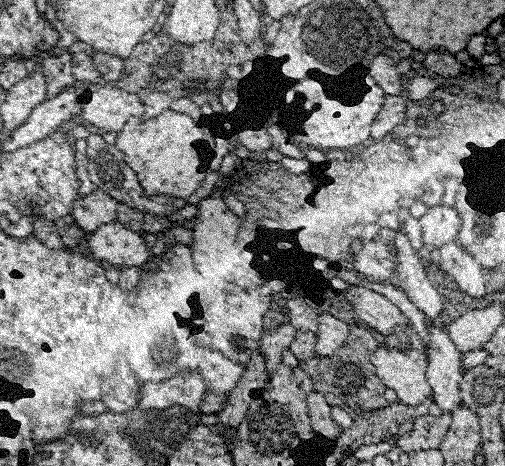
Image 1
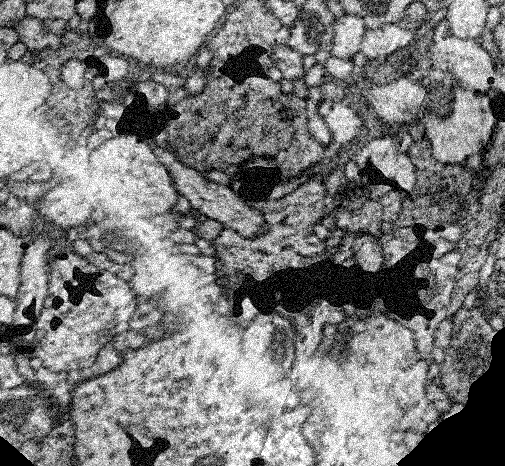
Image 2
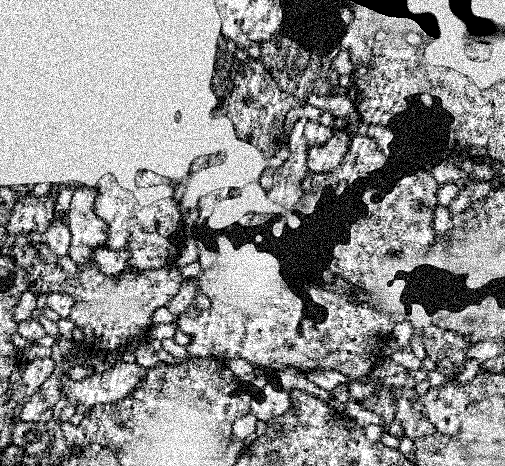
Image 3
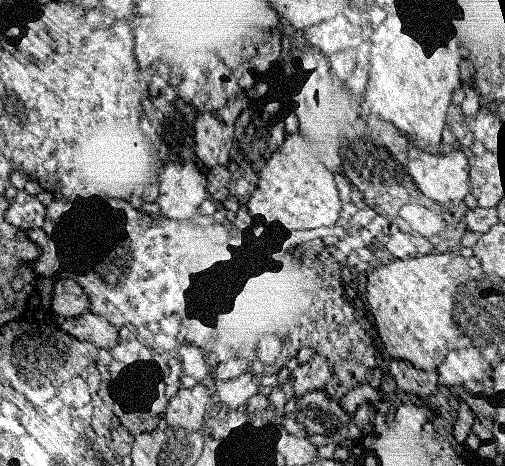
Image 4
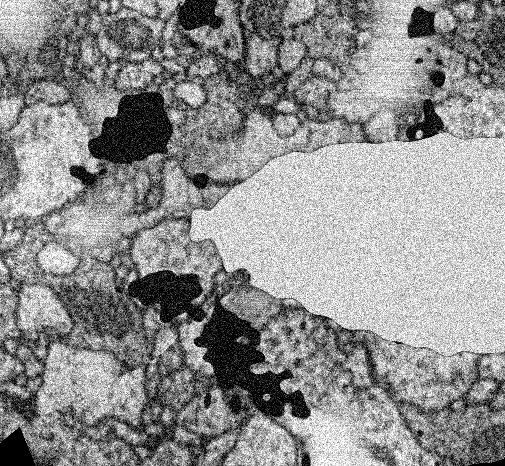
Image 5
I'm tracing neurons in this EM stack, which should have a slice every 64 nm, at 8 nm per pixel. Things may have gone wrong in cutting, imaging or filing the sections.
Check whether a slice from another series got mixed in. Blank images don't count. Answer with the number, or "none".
3

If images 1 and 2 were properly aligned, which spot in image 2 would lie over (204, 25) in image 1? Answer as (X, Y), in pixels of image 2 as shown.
(41, 86)

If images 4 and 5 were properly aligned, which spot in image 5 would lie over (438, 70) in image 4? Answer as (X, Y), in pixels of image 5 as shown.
(56, 401)

